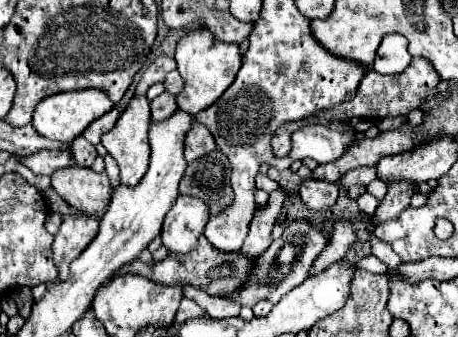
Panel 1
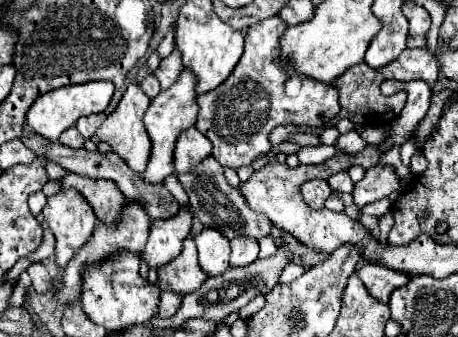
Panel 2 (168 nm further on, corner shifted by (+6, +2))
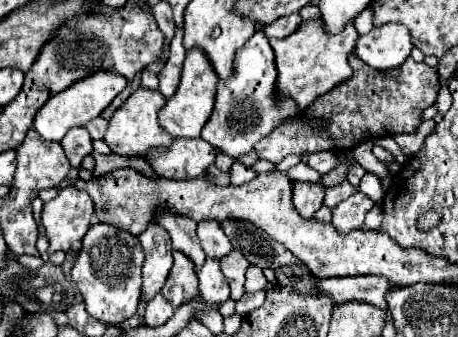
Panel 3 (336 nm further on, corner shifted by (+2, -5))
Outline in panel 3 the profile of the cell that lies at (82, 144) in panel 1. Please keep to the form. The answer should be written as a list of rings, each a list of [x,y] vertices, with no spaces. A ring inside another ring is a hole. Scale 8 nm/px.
[[[84,126],[70,128],[70,132],[62,138],[60,144],[70,160],[70,166],[74,166],[74,168],[78,168],[82,158],[92,152],[92,138]]]

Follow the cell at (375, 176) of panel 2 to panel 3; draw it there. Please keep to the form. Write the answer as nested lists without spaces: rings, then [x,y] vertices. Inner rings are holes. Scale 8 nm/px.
[[[360,190],[342,200],[336,208],[332,208],[332,226],[338,234],[348,234],[356,228],[362,228],[364,216],[374,206],[372,200],[368,200]]]

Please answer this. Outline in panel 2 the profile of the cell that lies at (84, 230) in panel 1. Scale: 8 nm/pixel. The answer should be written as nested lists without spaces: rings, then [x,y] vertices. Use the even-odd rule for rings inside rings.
[[[74,189],[60,191],[48,197],[44,207],[44,221],[56,237],[56,265],[60,269],[74,257],[74,253],[88,241],[94,231],[96,215],[88,201]]]

